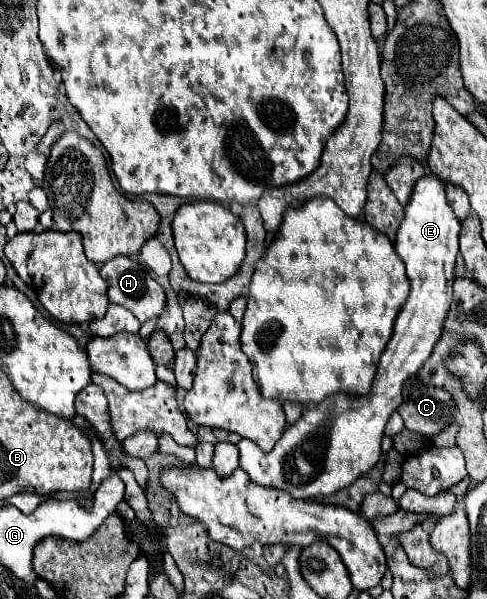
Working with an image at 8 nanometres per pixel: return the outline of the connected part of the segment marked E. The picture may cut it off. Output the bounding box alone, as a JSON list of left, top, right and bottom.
[236,175,460,499]

